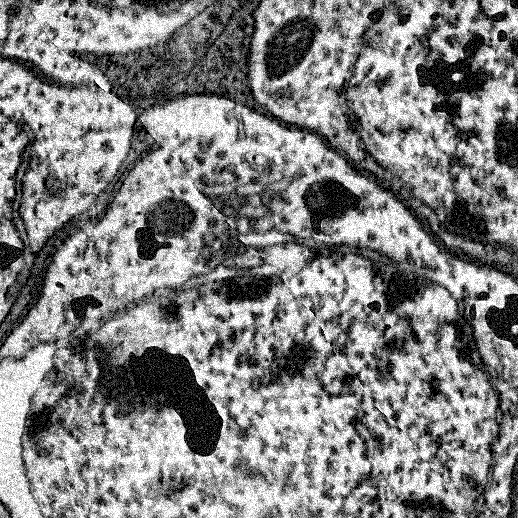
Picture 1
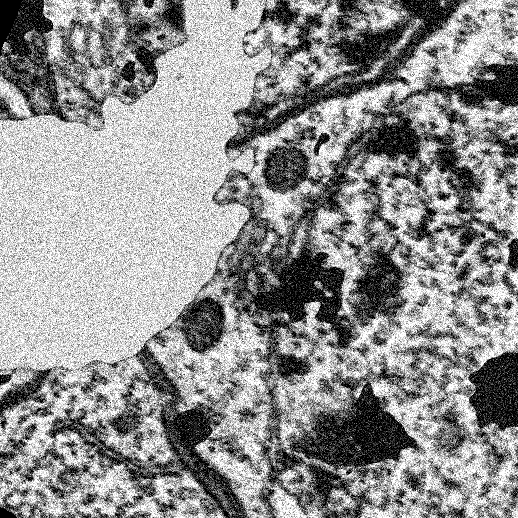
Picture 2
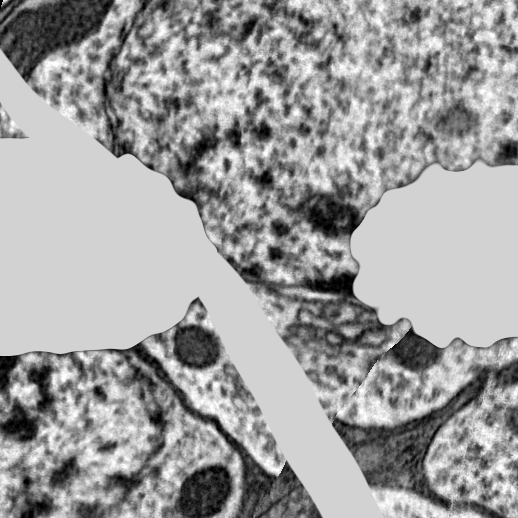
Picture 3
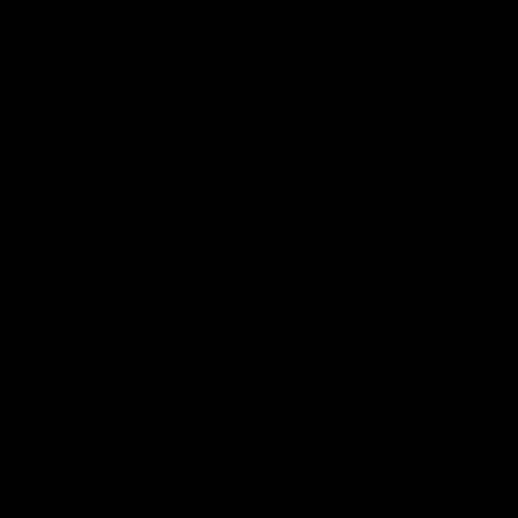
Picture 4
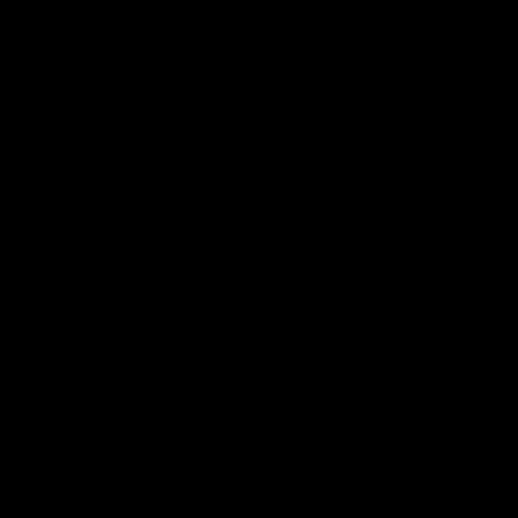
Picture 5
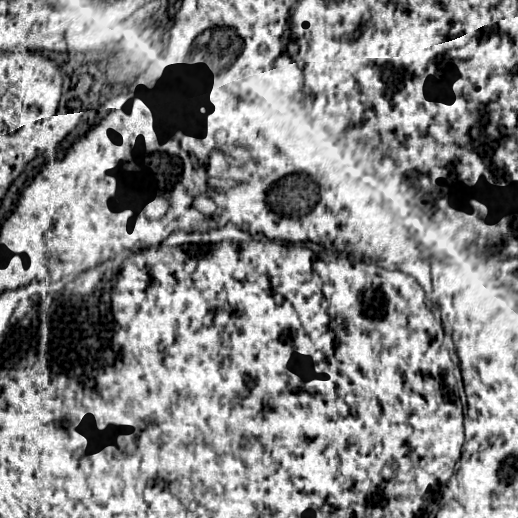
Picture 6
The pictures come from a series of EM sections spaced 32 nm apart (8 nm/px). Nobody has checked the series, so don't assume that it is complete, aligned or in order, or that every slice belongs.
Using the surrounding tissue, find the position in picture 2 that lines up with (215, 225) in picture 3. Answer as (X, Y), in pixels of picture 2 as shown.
(384, 175)

